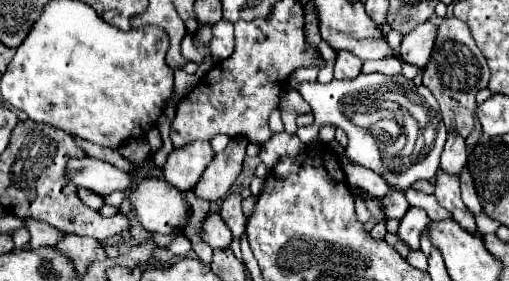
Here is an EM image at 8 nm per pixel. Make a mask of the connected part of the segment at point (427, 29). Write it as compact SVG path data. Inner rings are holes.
M424 22L420 26L416 26L408 36L404 36L402 46L400 46L400 56L404 62L414 64L424 68L430 60L434 42L436 42L436 34L438 34L438 26Z

